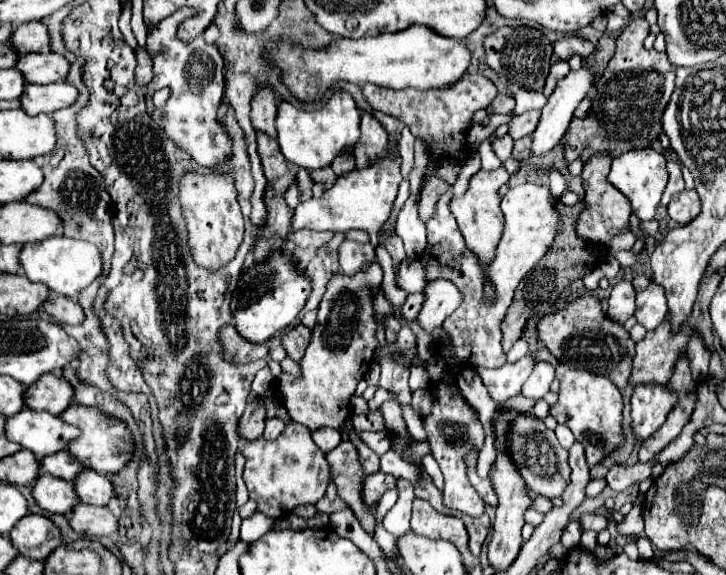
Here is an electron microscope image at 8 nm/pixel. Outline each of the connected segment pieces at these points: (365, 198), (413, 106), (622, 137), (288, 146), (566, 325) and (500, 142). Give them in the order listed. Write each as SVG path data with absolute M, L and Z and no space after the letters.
M390 137L384 153L384 161L380 165L368 165L368 169L352 169L336 177L334 185L326 189L320 199L308 199L300 203L294 211L292 229L316 229L316 231L332 231L332 233L346 233L350 229L364 229L370 233L372 245L378 245L376 233L386 223L392 213L394 199L398 195L398 185L402 181L400 175L400 153L398 153L398 139Z
M468 73L464 75L456 85L448 87L448 89L434 89L434 91L414 91L414 89L404 89L404 91L394 91L394 89L384 89L384 87L376 87L372 83L362 87L366 101L388 115L394 115L396 119L404 121L412 135L422 139L426 145L426 151L430 153L430 163L426 167L424 173L424 185L420 191L420 201L418 201L418 213L420 219L426 223L428 217L432 217L432 213L436 213L436 201L440 199L440 193L446 193L450 189L450 185L442 179L436 177L436 169L440 165L440 161L446 157L452 163L464 163L472 157L472 149L466 141L466 133L472 127L472 119L474 113L482 107L486 107L494 97L496 97L496 85L480 75L480 73Z
M636 17L616 37L616 53L596 85L592 111L586 119L572 119L564 137L566 163L572 163L580 155L582 161L586 161L598 151L620 155L628 149L644 149L662 133L660 117L674 89L676 67L668 61L666 53L644 49L642 41L648 31L648 21L644 17Z
M344 89L334 91L322 109L318 111L304 111L294 107L290 101L278 103L278 115L276 115L276 131L278 131L278 145L282 155L298 167L304 167L308 171L328 167L338 151L342 151L346 145L354 147L354 143L360 137L360 111L352 99L352 95Z
M590 293L578 297L564 311L548 313L538 323L538 339L544 347L570 369L584 369L596 375L604 375L616 383L618 389L628 387L628 377L632 375L634 341L624 325L612 321L600 307L598 299Z
M506 133L504 137L500 137L500 139L494 141L492 149L494 149L494 153L498 155L500 161L506 161L506 159L512 155L512 145L514 145L514 139Z

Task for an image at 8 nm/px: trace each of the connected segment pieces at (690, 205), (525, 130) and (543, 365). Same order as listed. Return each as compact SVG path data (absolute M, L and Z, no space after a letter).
M694 189L674 195L672 201L668 203L668 215L680 225L692 221L698 213L700 213L700 197Z
M532 109L532 111L526 111L522 115L516 115L510 123L510 135L514 139L520 139L520 137L526 137L530 135L534 129L536 129L536 123L538 123L538 117L540 117L540 111L538 109Z
M540 361L532 375L526 379L524 387L522 387L522 393L526 397L532 397L532 399L542 399L548 391L550 391L550 383L554 381L554 367L546 361Z

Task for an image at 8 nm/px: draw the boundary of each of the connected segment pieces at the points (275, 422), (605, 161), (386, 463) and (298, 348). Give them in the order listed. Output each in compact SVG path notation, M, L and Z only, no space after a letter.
M272 417L272 419L266 419L266 429L264 429L264 437L266 439L276 439L282 431L284 431L284 421L280 421L278 417Z
M600 153L600 157L592 157L592 161L588 161L588 165L584 165L582 169L582 179L584 179L584 187L586 187L586 205L588 209L580 215L576 231L578 235L582 235L584 239L596 241L596 243L608 243L618 231L628 227L628 217L632 213L630 205L628 205L628 197L624 197L612 183L608 183L606 175L610 169L614 157L608 157L608 153Z
M388 451L386 455L380 457L380 471L394 475L396 479L408 479L410 483L420 481L420 467L412 465L408 461L402 461L402 457L394 451Z
M302 323L296 325L294 329L282 333L282 345L284 345L284 349L286 349L290 359L300 361L300 357L304 357L304 349L308 347L310 333L312 333L312 329L304 327Z

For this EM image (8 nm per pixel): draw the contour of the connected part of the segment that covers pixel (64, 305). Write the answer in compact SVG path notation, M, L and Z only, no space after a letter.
M50 293L44 309L60 323L80 325L80 321L84 321L84 309L80 307L80 303L70 297L60 297L60 293Z

